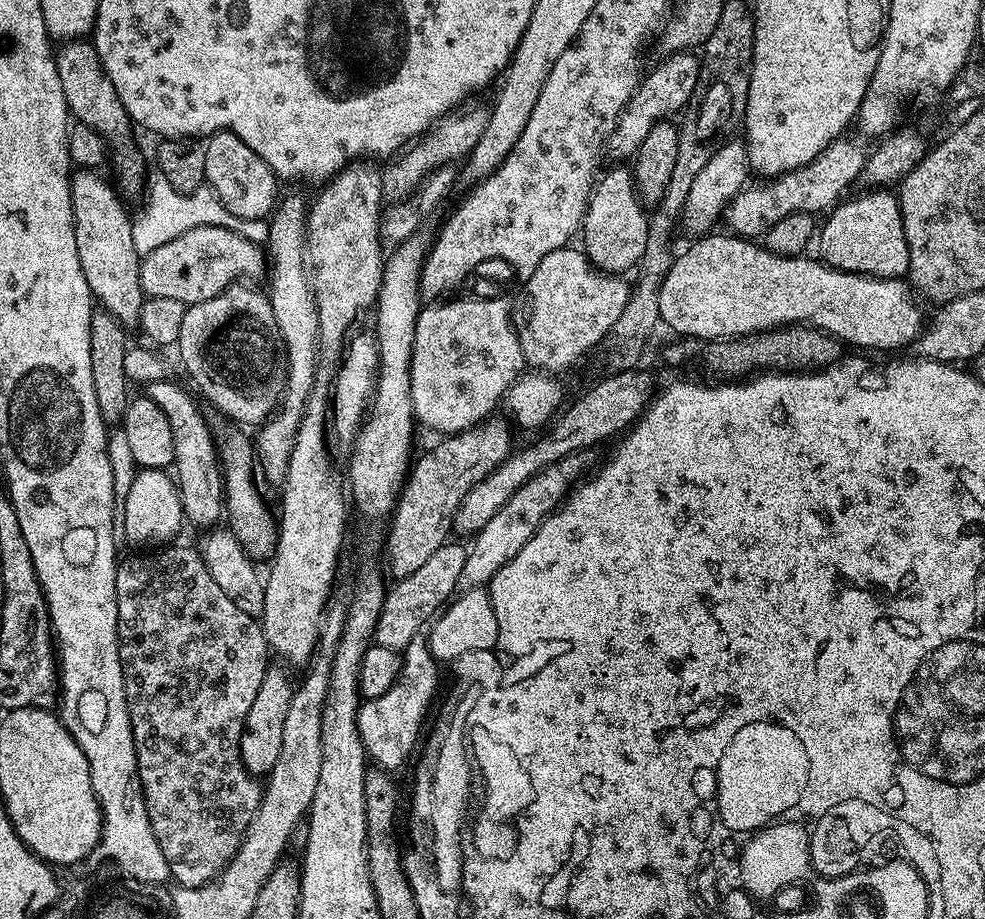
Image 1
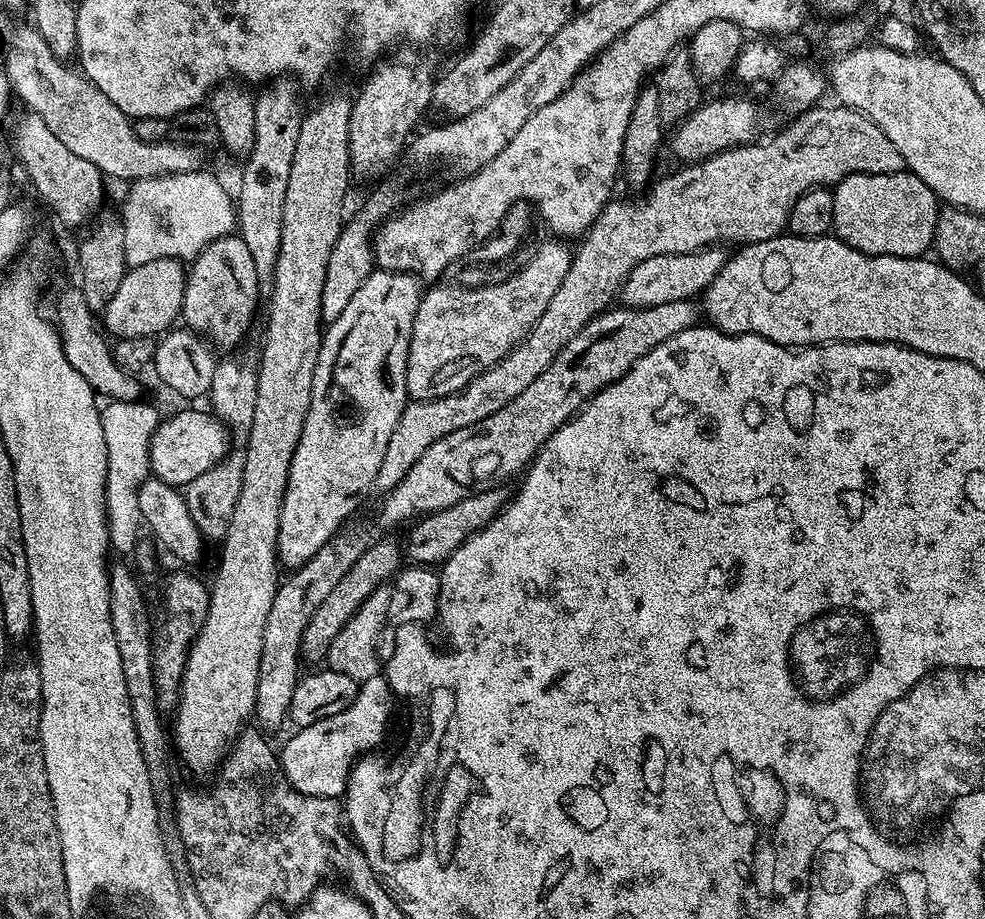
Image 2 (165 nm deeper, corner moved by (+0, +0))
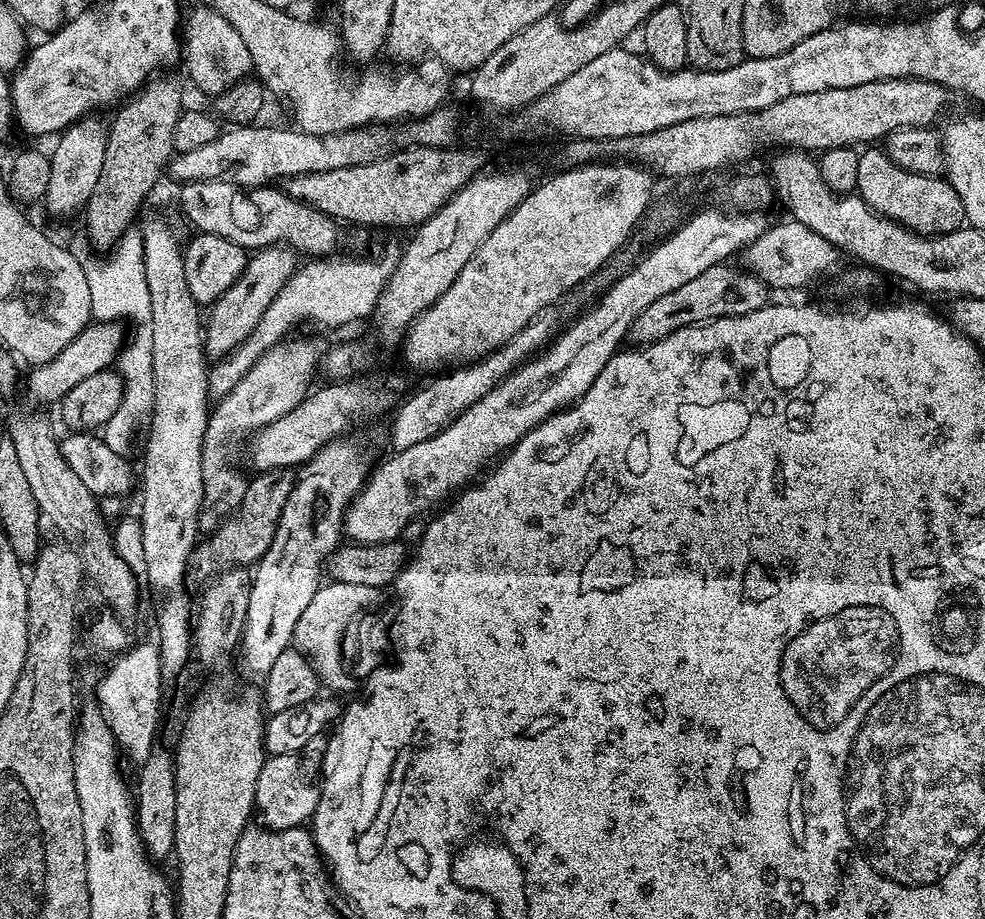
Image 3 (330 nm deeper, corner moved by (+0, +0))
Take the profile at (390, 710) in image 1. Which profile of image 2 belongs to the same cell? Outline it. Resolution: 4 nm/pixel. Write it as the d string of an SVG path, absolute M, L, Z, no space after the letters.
M376 675L359 685L355 698L340 713L305 724L279 749L284 776L302 794L340 798L348 790L348 773L361 754L371 753L384 740L392 720L394 697L383 675Z

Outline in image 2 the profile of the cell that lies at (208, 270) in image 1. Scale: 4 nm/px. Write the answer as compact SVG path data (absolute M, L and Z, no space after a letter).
M158 258L137 268L129 267L122 278L122 283L118 285L118 290L114 290L114 298L110 298L110 302L104 307L103 331L109 337L121 340L143 336L156 338L169 331L180 316L185 279L185 265L170 258Z

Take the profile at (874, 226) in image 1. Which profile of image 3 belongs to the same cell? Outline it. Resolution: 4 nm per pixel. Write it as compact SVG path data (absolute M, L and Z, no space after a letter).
M872 146L860 152L856 183L856 192L875 212L889 216L921 236L941 236L965 223L962 198L958 198L954 186L947 179L919 176L910 170L902 170L902 166L888 157L887 151L880 149L879 152L876 148Z

